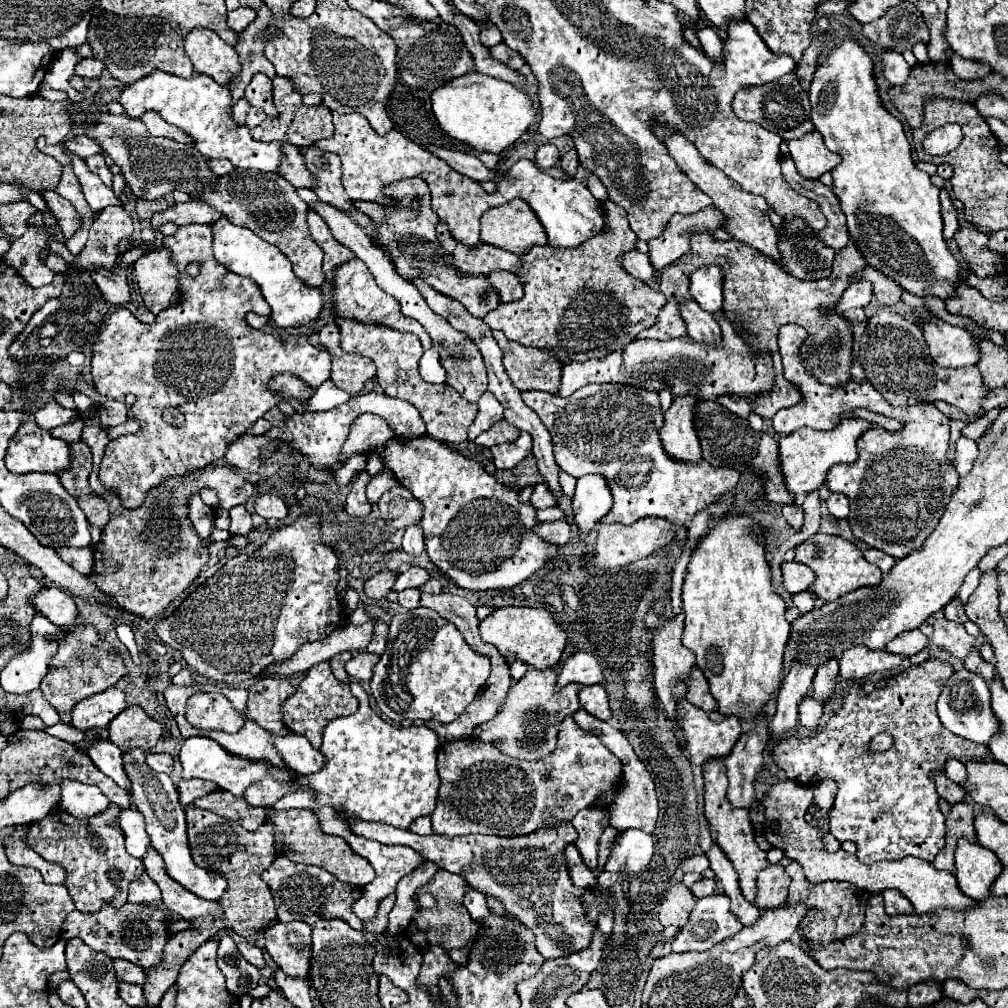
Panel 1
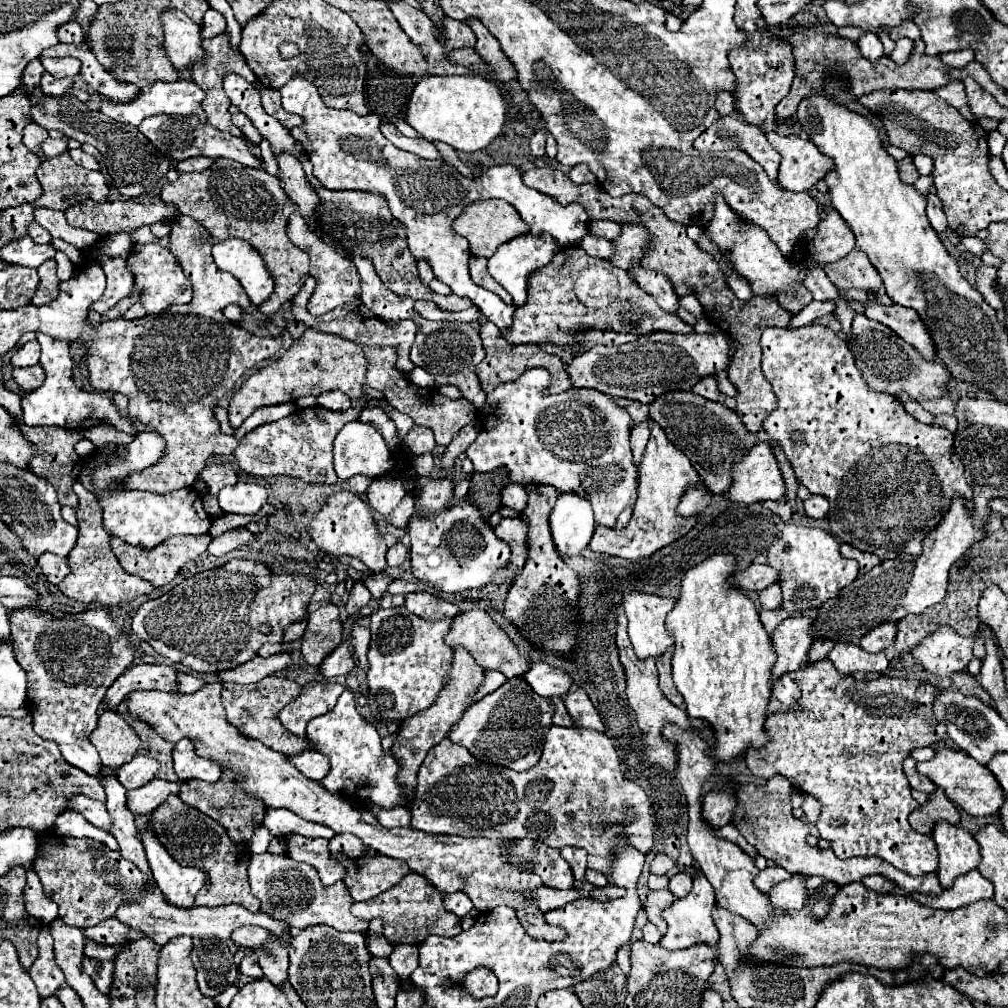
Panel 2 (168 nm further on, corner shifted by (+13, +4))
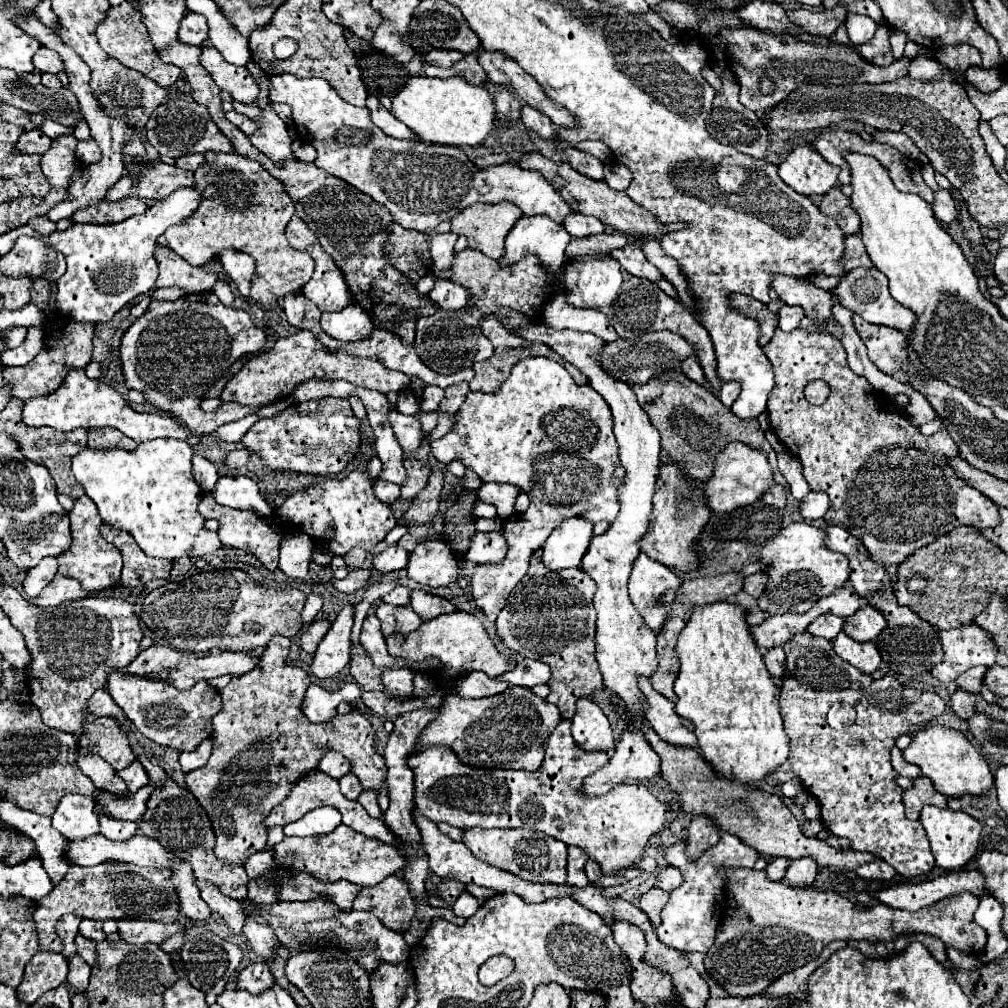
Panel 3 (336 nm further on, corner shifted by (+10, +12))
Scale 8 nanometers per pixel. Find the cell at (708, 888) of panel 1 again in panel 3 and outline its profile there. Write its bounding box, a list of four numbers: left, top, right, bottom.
[656,867,682,893]

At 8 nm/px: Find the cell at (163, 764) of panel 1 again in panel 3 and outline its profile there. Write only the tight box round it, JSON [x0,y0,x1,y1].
[116,761,148,793]

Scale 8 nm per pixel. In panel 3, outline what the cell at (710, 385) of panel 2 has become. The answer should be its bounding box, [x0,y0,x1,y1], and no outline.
[682,357,708,387]

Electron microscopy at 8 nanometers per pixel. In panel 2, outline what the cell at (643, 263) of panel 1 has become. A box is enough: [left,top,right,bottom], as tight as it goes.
[579,235,615,259]

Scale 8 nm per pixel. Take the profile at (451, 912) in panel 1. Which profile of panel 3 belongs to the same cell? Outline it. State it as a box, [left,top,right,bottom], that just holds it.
[352,875,416,933]

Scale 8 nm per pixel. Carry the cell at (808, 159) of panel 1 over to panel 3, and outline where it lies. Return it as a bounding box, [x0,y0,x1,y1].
[778,145,840,197]

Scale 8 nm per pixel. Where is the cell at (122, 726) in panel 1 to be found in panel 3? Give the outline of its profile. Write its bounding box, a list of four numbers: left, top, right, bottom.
[78,717,136,771]

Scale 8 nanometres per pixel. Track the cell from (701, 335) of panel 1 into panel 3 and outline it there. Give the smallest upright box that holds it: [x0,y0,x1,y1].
[610,243,662,283]

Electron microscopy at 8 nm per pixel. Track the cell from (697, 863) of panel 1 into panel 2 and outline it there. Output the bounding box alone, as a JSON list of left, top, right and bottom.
[651,853,675,875]

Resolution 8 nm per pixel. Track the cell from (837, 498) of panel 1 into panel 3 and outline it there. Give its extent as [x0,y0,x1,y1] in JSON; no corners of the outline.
[800,491,828,521]

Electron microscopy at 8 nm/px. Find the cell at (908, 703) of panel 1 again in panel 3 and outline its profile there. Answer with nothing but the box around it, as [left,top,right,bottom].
[766,633,944,875]

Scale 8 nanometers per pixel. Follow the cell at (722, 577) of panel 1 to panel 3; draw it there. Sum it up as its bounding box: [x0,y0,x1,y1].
[674,601,790,789]

